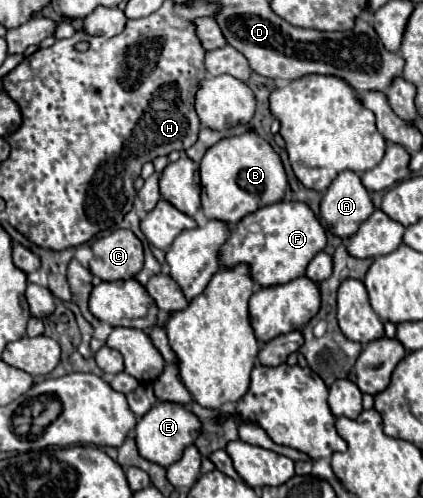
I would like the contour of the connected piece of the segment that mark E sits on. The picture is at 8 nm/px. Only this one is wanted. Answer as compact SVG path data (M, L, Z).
M159 401L151 407L151 411L147 415L143 415L143 419L139 421L139 425L135 427L135 441L137 441L137 449L139 453L163 467L169 467L173 463L177 463L177 459L181 459L185 447L193 445L195 439L201 435L201 421L195 413L191 413L185 405L179 403L171 403L171 401Z

